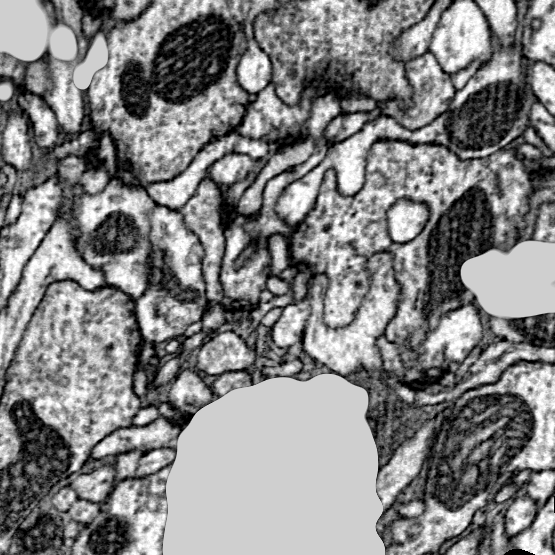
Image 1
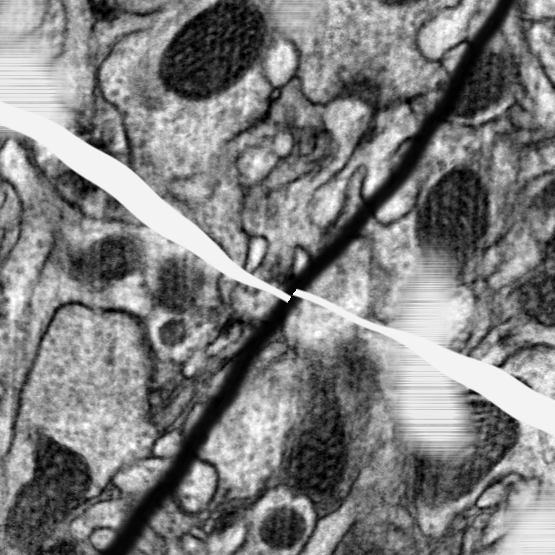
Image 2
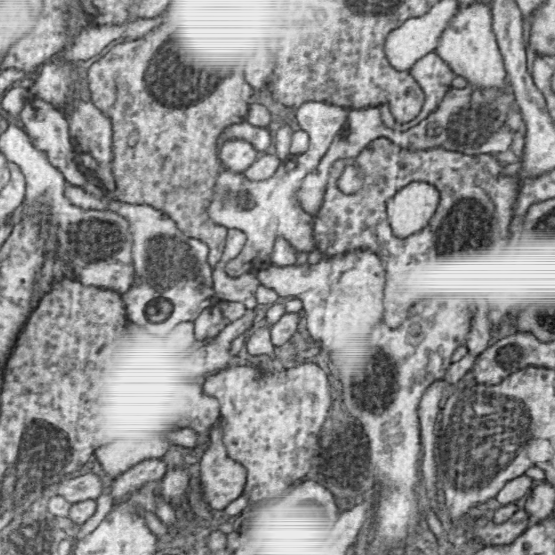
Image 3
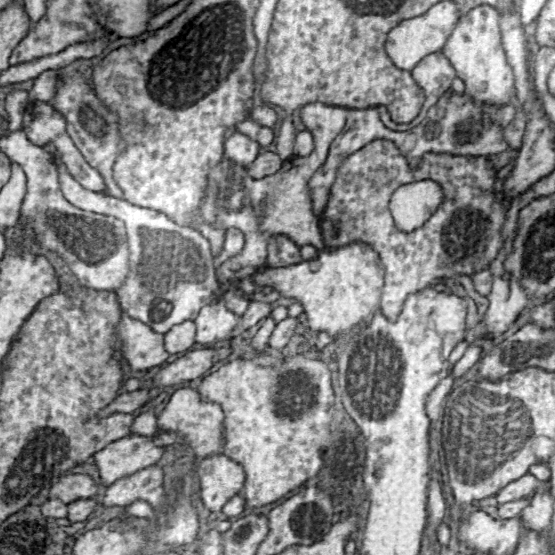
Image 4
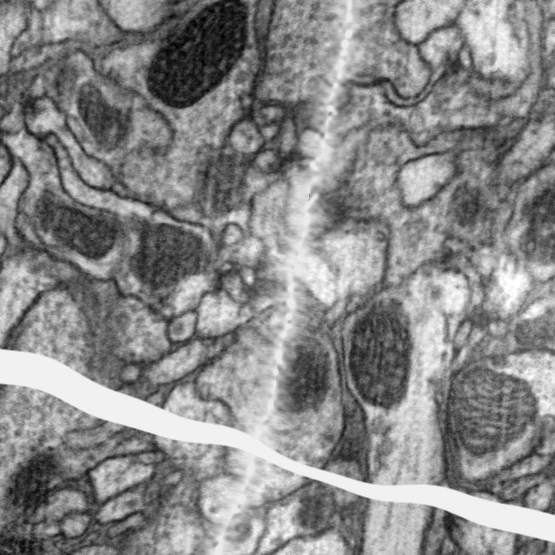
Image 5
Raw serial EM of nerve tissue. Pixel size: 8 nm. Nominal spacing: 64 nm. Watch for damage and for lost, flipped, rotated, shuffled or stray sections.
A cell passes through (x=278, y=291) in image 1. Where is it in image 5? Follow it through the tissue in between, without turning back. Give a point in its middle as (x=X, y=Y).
(x=350, y=262)

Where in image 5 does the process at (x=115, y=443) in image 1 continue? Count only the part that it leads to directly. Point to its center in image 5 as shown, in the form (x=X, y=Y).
(x=110, y=478)

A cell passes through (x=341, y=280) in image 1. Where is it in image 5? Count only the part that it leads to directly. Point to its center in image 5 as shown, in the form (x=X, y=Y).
(x=468, y=207)

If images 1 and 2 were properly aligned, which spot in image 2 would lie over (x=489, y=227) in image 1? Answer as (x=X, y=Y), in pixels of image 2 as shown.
(x=484, y=204)

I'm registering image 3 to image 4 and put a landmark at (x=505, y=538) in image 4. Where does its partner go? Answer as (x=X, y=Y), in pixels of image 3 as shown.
(x=505, y=538)

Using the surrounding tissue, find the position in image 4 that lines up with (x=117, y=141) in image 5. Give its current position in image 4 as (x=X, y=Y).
(x=117, y=146)

